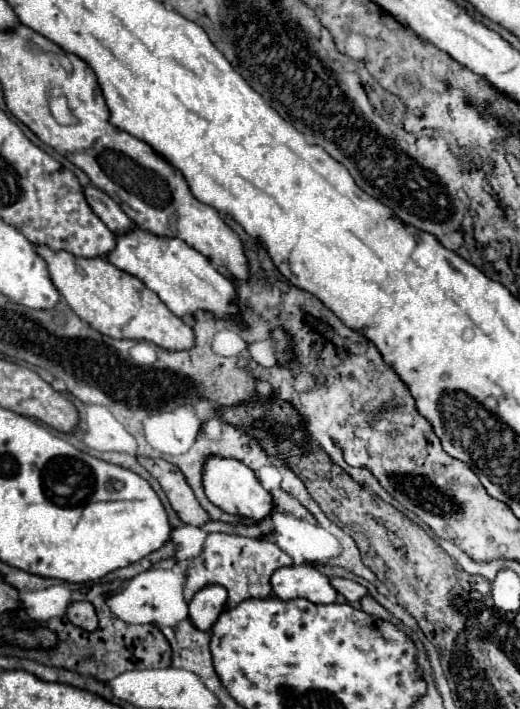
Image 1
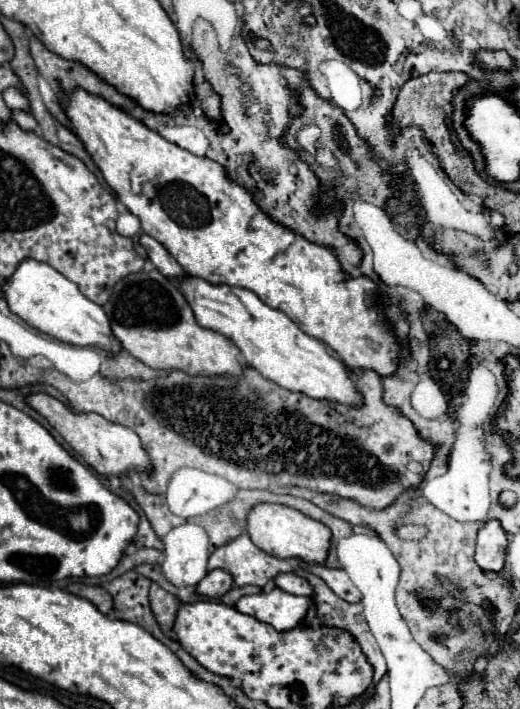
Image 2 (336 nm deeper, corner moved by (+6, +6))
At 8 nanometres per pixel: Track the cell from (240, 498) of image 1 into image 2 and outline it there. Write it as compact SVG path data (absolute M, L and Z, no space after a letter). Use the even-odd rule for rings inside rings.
M262 502L250 508L246 526L252 542L266 554L272 554L276 558L302 558L306 562L318 562L318 564L326 560L326 552L330 544L328 528L318 520L304 516L300 510L294 510L284 504Z

